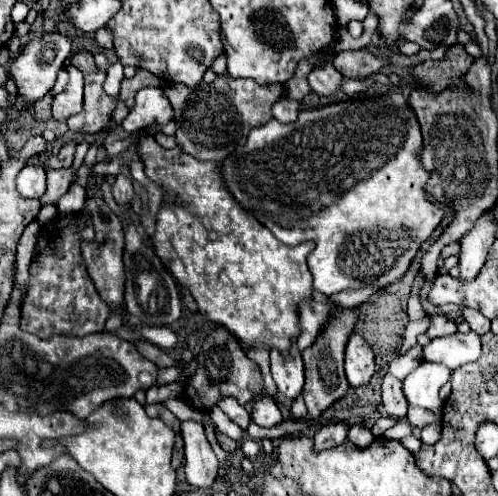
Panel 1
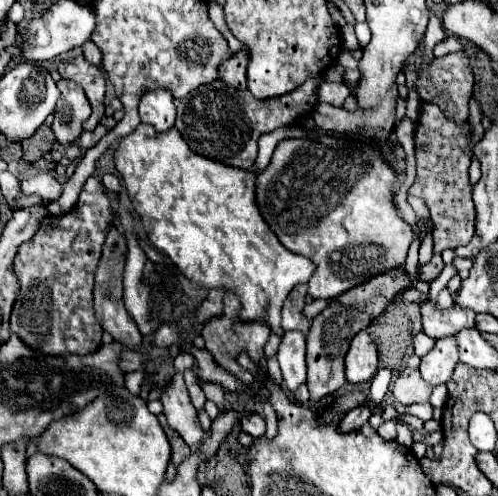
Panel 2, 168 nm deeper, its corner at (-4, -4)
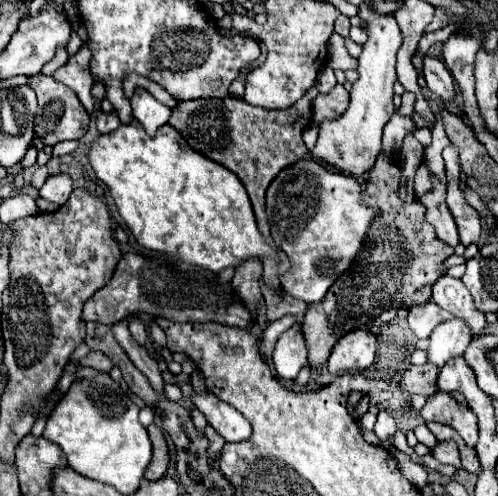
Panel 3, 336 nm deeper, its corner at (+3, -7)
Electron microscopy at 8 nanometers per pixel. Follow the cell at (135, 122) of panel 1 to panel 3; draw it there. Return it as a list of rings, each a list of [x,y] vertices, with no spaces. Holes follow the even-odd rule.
[[[136,88],[132,96],[132,114],[144,126],[148,136],[154,136],[160,126],[164,126],[172,114],[172,110],[160,104],[148,90]]]

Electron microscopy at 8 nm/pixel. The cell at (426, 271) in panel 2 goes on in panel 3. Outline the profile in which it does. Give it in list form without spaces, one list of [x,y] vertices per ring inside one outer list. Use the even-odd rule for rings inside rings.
[[[382,154],[378,156],[374,168],[368,172],[368,180],[362,186],[362,194],[360,194],[360,202],[364,206],[376,206],[378,214],[372,220],[370,230],[366,232],[364,244],[360,248],[360,252],[356,254],[356,258],[352,260],[350,270],[346,270],[334,284],[332,288],[326,292],[324,300],[318,304],[310,304],[302,322],[302,332],[306,336],[306,344],[308,344],[308,362],[310,366],[316,370],[316,374],[322,372],[330,350],[334,348],[334,344],[350,330],[356,330],[358,326],[366,326],[366,322],[370,320],[368,316],[362,314],[382,314],[384,310],[398,310],[398,308],[412,308],[412,306],[422,306],[430,300],[432,294],[432,286],[434,282],[444,274],[444,260],[454,254],[454,248],[440,242],[436,238],[434,228],[426,222],[424,214],[426,208],[420,202],[412,202],[406,204],[400,200],[398,196],[398,186],[400,186],[400,164],[396,158],[388,160]]]

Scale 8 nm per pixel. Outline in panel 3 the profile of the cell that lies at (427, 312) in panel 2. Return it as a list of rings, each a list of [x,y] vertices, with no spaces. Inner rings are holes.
[[[428,302],[428,304],[420,306],[420,308],[410,308],[408,310],[408,324],[410,324],[412,332],[418,338],[428,338],[438,324],[442,324],[442,322],[446,322],[450,318],[454,318],[454,316],[450,312],[446,312],[446,310],[442,310],[434,302]]]

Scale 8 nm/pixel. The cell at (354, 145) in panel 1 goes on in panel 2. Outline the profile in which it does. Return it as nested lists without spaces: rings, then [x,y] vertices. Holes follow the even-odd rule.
[[[361,135],[283,139],[279,141],[271,163],[257,173],[255,199],[265,223],[289,251],[305,255],[317,265],[309,279],[309,295],[313,299],[335,299],[375,275],[403,269],[401,265],[405,265],[407,251],[417,235],[395,207],[393,197],[401,187],[397,175],[399,173],[383,157],[379,145]]]

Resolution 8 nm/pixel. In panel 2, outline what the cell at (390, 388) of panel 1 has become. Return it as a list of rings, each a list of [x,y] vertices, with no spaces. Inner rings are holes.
[[[403,369],[401,375],[393,383],[393,399],[401,405],[423,403],[431,395],[431,387],[423,381],[417,369]]]

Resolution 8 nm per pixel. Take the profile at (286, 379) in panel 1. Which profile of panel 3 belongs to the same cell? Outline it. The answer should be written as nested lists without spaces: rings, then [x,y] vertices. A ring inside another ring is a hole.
[[[294,324],[278,338],[272,360],[274,360],[278,378],[286,382],[294,380],[300,368],[308,364],[308,350],[306,350],[306,340],[300,324]]]

